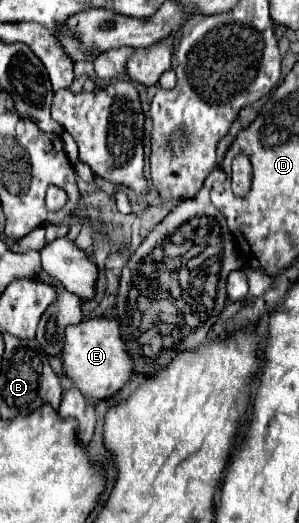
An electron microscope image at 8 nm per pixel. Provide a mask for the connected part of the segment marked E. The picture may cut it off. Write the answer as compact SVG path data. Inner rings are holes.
M98 316L98 318L82 320L76 326L68 326L62 360L70 382L76 384L80 392L88 396L88 400L96 400L96 402L120 392L128 384L134 372L134 362L122 340L118 318Z

